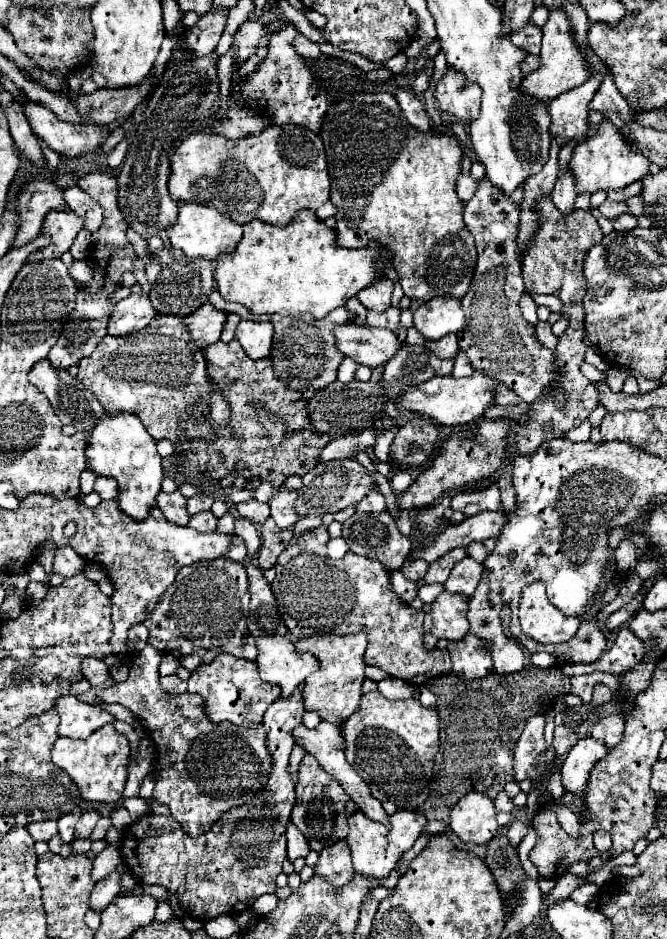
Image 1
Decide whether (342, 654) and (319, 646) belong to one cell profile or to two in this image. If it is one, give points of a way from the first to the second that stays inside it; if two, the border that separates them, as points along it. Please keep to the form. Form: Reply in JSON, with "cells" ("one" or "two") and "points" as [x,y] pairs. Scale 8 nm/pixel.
{"cells":"one","points":[[331,651]]}

